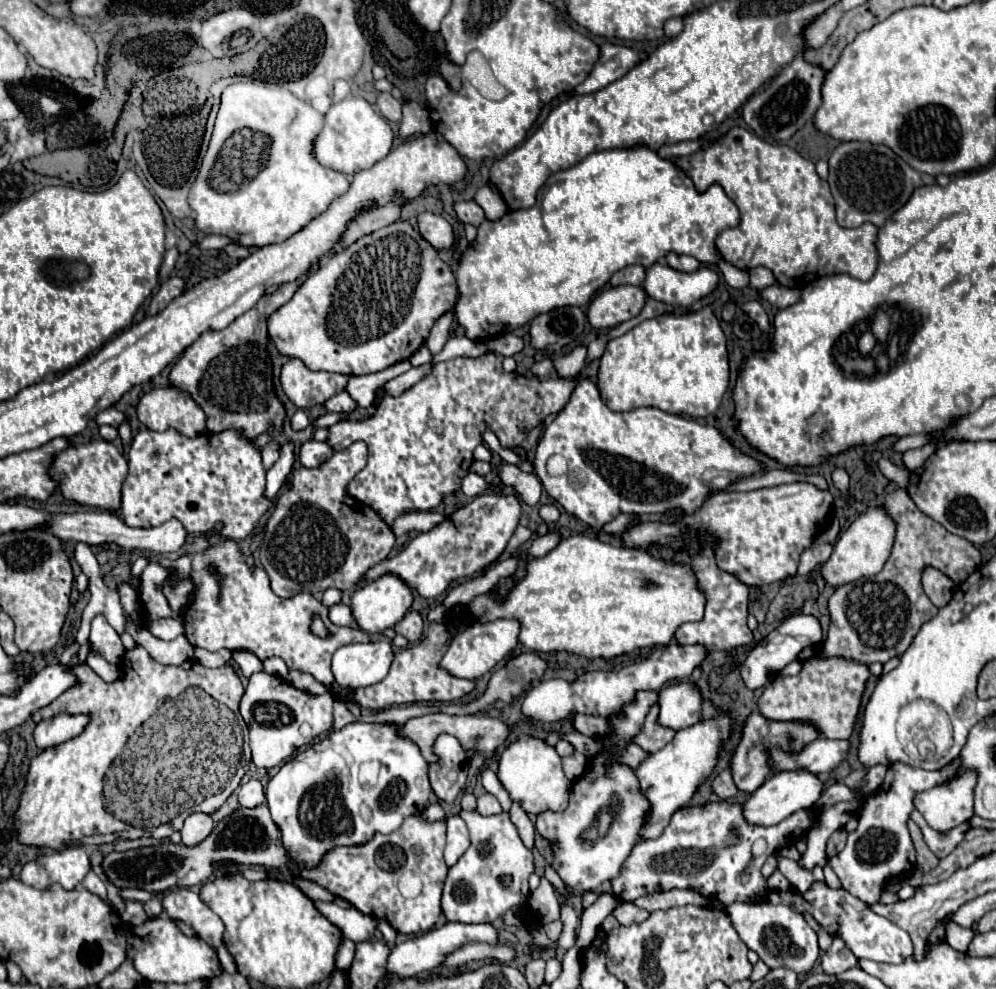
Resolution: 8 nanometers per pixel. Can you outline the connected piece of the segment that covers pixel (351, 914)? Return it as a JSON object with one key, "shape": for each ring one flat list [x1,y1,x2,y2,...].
{"shape":[[316,902,316,908,318,908,332,924,336,924,336,926,344,932,344,938,348,938,348,940,362,942,362,940,368,940,368,938,376,932,378,920,376,920,374,916,362,914,362,912,356,910,356,908,340,908,340,906,334,904,334,902,330,902,330,904,318,904,318,902]]}

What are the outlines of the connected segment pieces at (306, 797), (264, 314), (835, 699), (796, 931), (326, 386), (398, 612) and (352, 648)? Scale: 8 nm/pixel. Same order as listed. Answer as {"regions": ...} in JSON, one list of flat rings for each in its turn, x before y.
{"regions":[[[350,722,340,730,332,730,320,742,308,746,288,760,278,774,266,786,268,808,282,832,284,846,304,866,314,866,334,846,364,844,374,832,390,834,412,816,420,814,426,806,432,788,428,780,428,762,420,754,420,748,398,734,400,724,378,722]],[[302,276,300,280,296,282,290,282,290,284,282,284,278,292,274,294,266,294,260,298,260,302,250,308,248,312,244,312,242,316,238,316,230,326,226,326,224,330,210,330,210,332,204,332,182,356,180,360,174,364,174,368,170,370,170,386,182,390,182,392,188,392,192,396,192,400,204,410,206,414,206,420,208,420,208,432,210,434,218,434,218,432,224,432,224,430,238,430,242,432,242,438,246,440,254,440,256,436,264,434,264,432,270,432,272,428,274,430,282,430,284,428,284,420,286,420,286,410,284,410,284,404,278,400,276,396,276,390,274,390,274,370,272,370,272,358,270,358,270,352,268,352,268,344,270,344,270,336,268,336,268,330,266,330,266,318,278,310,280,306,284,306,296,292,296,288,300,286,302,280,306,280,306,276]],[[810,658,796,676,776,676,758,700,760,712,770,720,806,720,826,738,850,738,858,718,870,670,844,658]],[[734,902,724,908,728,914,734,930,738,932,740,940,754,950,760,960,770,968,788,968,794,972,808,972,814,962,818,960,818,936,804,920,802,914,792,912,788,906,774,906,774,904,758,904,758,902]],[[290,358,282,366,280,382,286,396,298,408,310,408,324,404,330,396,342,392,348,384,348,376,334,372,314,372,302,360]],[[382,574,376,580,364,582,364,586,360,586,354,596,352,596,352,614,358,622,358,626,368,632,384,632,386,628,392,628,398,620,402,620,406,616,406,612,412,608,414,602,414,592,412,588,396,574]],[[388,642,348,644,334,652,332,674,340,688,364,688,386,678,392,664,392,646]]]}

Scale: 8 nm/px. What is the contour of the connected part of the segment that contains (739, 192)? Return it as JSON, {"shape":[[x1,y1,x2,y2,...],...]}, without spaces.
{"shape":[[732,128,716,144,692,154,690,160,676,158,674,162,688,172,700,192,718,182,738,204,740,224,722,232,716,240,722,258,736,268,766,266,788,288,804,288,830,274,850,274,858,280,874,276,878,268,878,228,870,222,860,228,838,226,826,180,816,174,810,160,786,144,770,144,746,128]]}

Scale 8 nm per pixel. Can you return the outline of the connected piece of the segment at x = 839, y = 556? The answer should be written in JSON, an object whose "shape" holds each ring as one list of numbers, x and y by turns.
{"shape":[[870,506,848,526,846,532,840,534,840,538,834,544,832,556,822,568,822,578,830,586,838,588,858,578,870,578,878,574,890,556,890,550,894,546,894,536,896,536,896,524,888,514,888,510,884,506]]}

